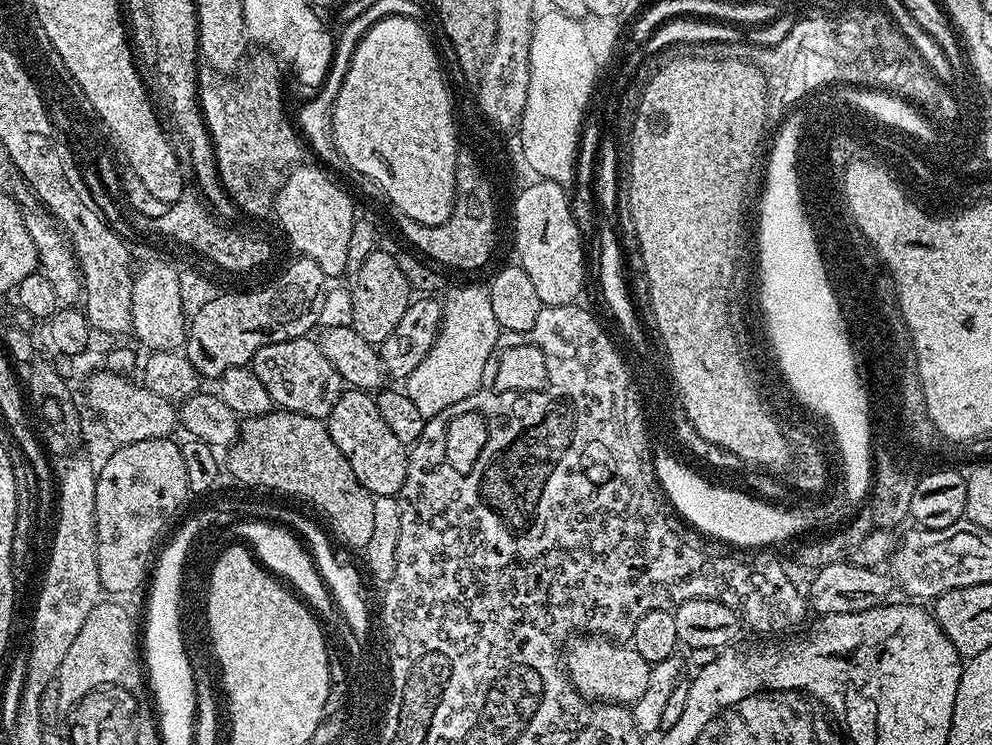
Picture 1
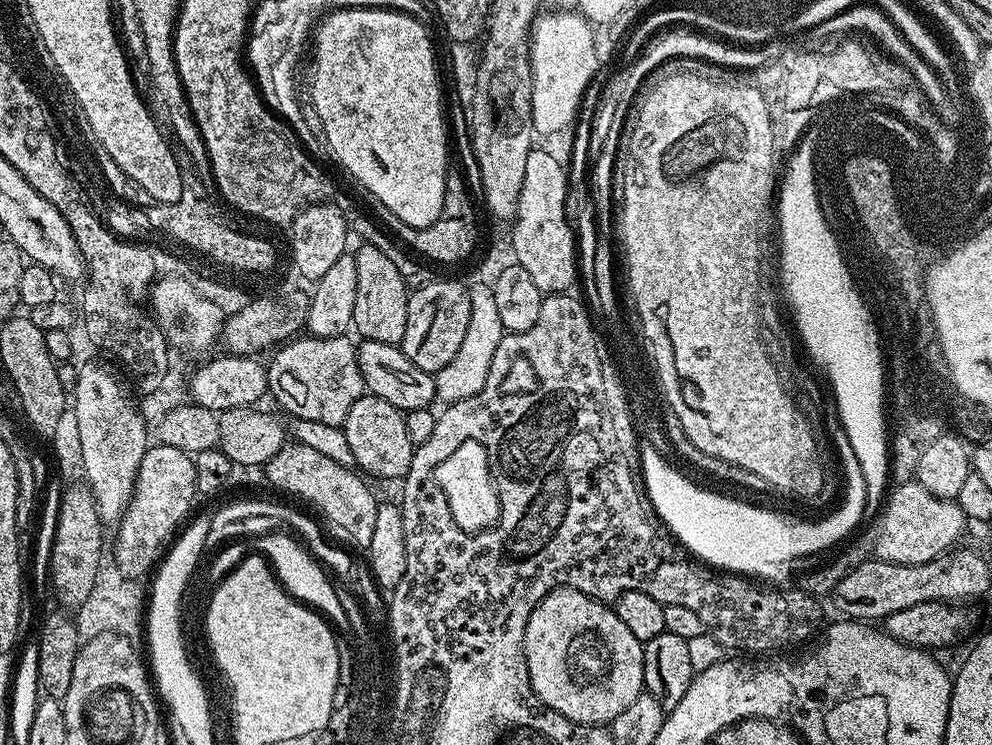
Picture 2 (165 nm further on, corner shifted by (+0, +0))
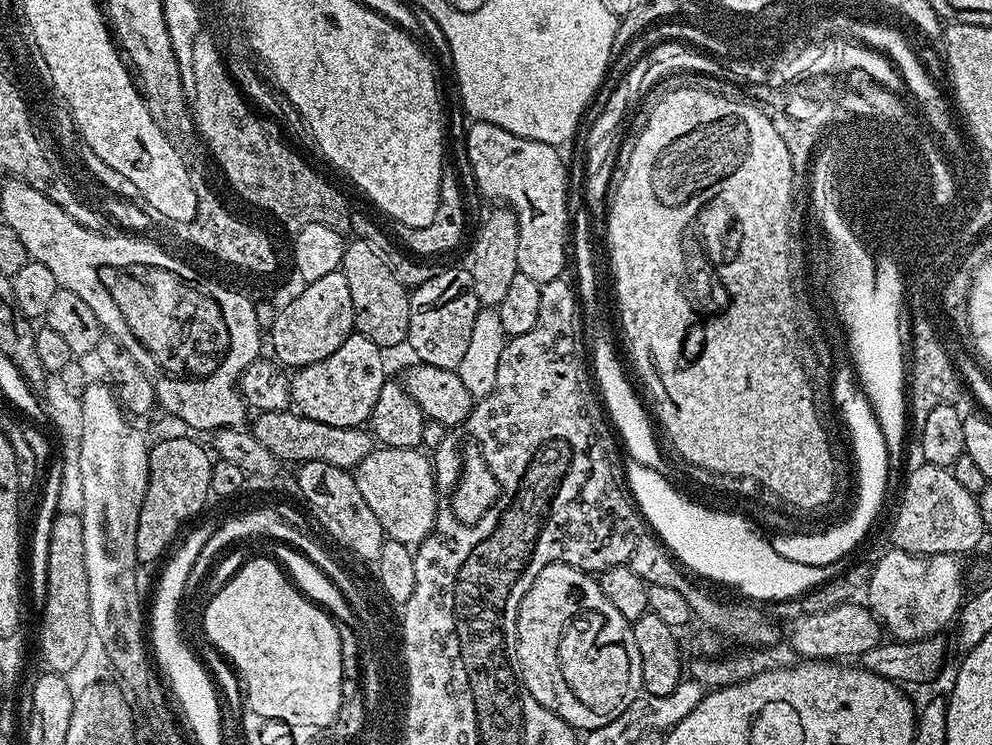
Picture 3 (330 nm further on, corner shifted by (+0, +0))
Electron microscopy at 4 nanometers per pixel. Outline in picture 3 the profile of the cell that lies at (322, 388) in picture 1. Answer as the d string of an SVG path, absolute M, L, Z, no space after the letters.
M353 334L322 362L314 362L305 368L297 368L291 373L291 407L314 422L326 422L326 426L358 428L372 419L374 402L378 402L378 390L382 390L385 353L370 338Z

